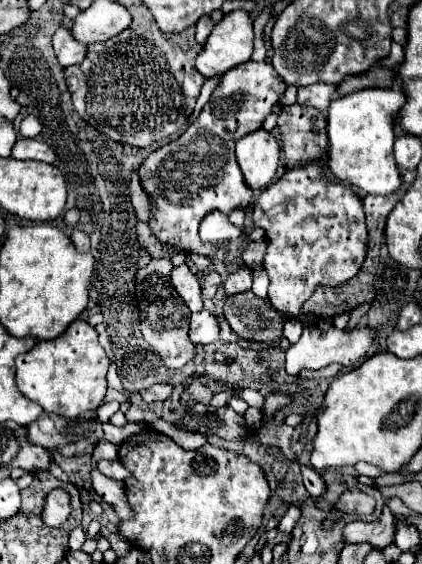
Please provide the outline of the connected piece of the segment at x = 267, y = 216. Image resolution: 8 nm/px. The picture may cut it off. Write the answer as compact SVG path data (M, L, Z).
M318 165L290 169L280 181L264 189L254 205L254 225L266 229L266 237L270 241L266 257L264 257L264 269L270 277L268 299L278 311L290 317L296 317L302 323L316 321L312 319L312 315L300 315L302 305L314 295L316 287L342 285L344 281L352 279L360 271L366 259L368 233L366 233L364 209L362 209L360 197L354 195L348 185L338 185L334 181L324 179Z

